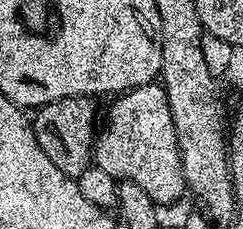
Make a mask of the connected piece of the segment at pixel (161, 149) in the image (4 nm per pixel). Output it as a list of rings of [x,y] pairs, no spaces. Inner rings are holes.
[[[151,83],[141,85],[135,89],[128,89],[125,93],[117,94],[113,98],[110,110],[105,110],[106,126],[101,126],[94,143],[93,164],[100,171],[108,171],[115,179],[131,181],[136,187],[141,187],[159,207],[170,205],[178,201],[187,192],[186,180],[182,174],[182,160],[180,147],[176,143],[176,123],[172,123],[172,107],[168,107],[168,95],[161,84]]]

